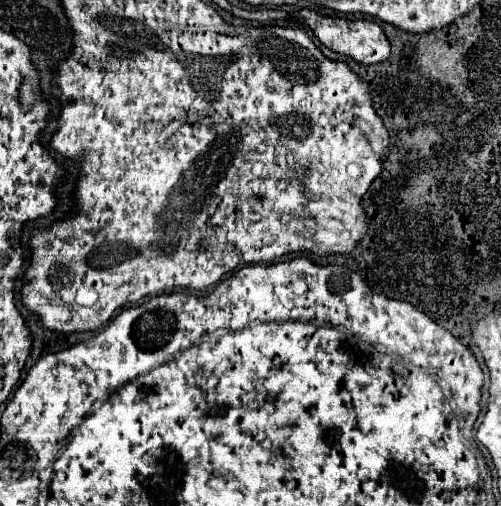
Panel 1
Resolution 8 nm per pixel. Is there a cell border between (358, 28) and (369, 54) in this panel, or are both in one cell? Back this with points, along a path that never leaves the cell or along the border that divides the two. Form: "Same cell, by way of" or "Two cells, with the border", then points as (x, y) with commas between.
Same cell, by way of (366, 43)

